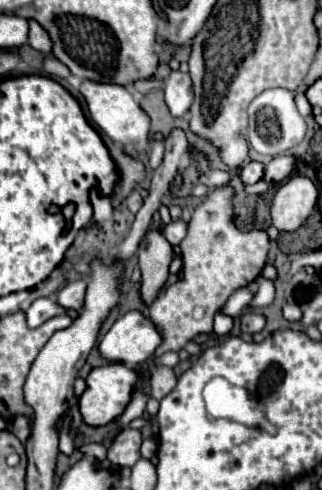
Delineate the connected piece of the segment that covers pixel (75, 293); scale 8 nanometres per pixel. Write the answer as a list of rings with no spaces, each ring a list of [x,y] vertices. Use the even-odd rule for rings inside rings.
[[[71,281],[57,293],[57,301],[65,309],[81,311],[83,309],[83,301],[85,301],[85,291],[87,291],[87,283],[85,281]]]

